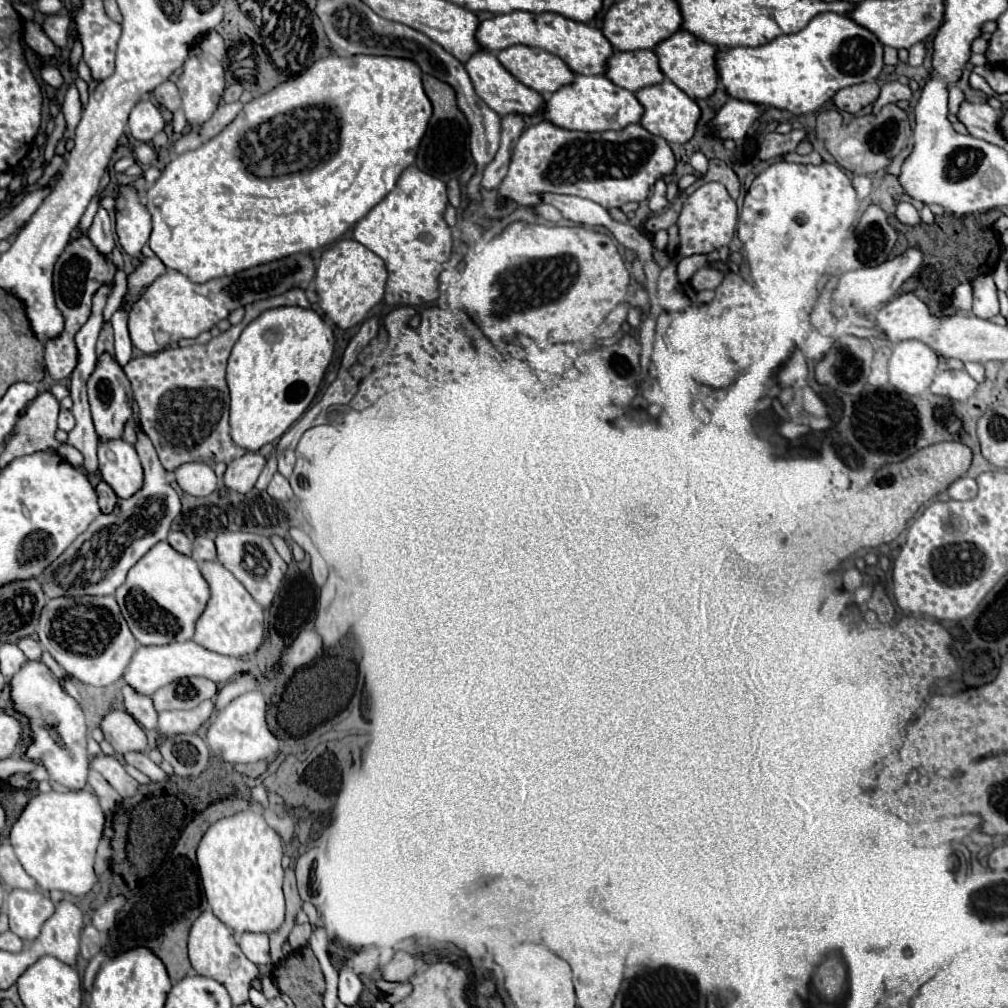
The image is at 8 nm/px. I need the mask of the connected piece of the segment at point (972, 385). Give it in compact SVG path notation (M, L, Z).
M939 371L931 383L931 391L935 395L943 395L955 401L967 401L971 393L977 389L977 381L967 371Z

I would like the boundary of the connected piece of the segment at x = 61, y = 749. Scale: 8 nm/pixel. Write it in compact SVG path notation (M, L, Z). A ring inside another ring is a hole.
M27 661L11 679L9 679L9 697L13 709L29 719L31 743L25 751L27 759L41 763L49 777L67 789L83 789L87 785L89 755L87 755L87 737L89 723L83 707L61 687L59 679L43 661Z

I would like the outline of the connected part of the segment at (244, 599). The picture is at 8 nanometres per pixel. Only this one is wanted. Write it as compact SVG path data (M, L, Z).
M205 561L201 565L201 573L211 587L211 599L195 623L193 641L209 651L229 657L253 655L257 647L263 643L263 631L265 631L263 607L219 561Z

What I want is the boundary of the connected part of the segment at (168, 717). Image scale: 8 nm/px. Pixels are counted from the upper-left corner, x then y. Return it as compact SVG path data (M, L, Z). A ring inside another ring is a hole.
M203 701L189 711L163 711L159 713L161 733L195 733L211 717L213 703Z

